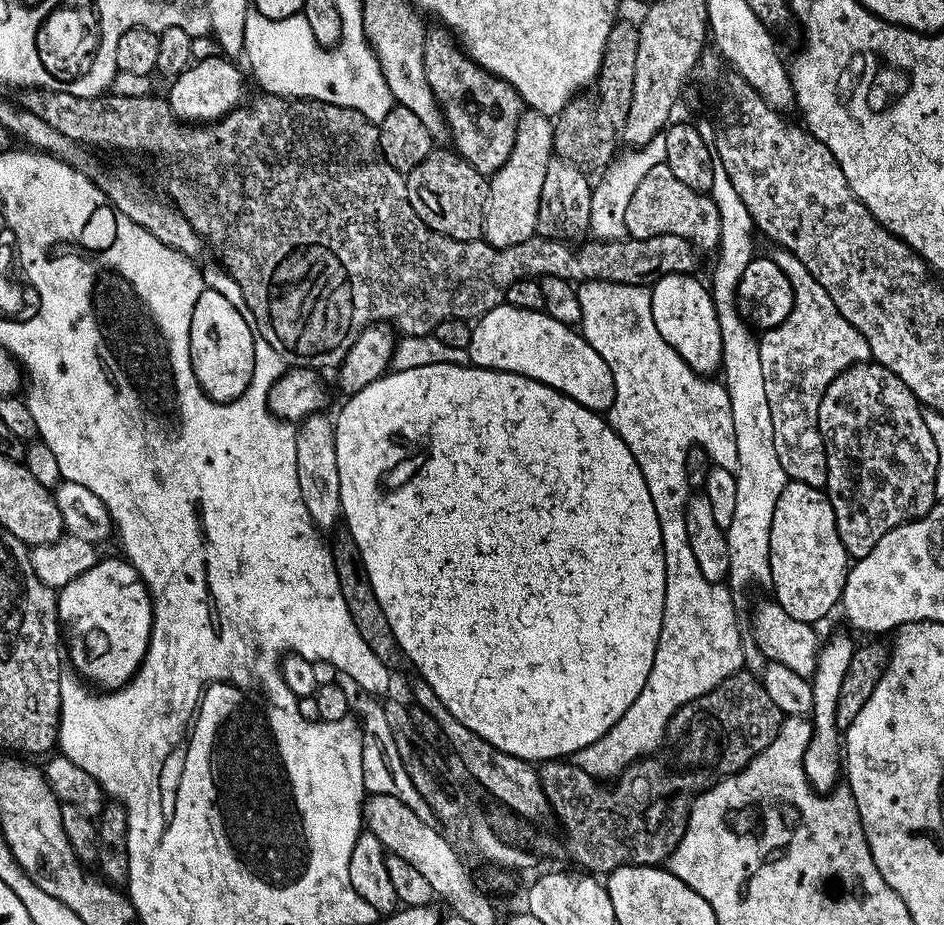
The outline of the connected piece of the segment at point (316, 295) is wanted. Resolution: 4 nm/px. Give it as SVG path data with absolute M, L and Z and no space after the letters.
M29 88L19 93L18 104L21 109L36 114L47 125L52 126L67 138L72 138L85 146L98 148L121 148L124 152L149 152L152 156L161 156L172 169L168 172L168 192L172 195L171 203L175 209L189 220L207 247L213 248L220 255L222 263L228 267L234 283L240 287L239 299L243 307L250 313L251 323L258 333L259 339L270 342L285 365L291 367L306 367L324 370L336 370L347 356L347 352L362 334L364 328L373 322L387 322L394 326L397 333L406 336L427 336L435 333L438 322L446 318L458 318L471 321L486 315L506 301L506 290L514 286L519 280L530 280L541 276L553 276L573 282L585 280L609 280L615 284L638 284L651 286L661 276L670 274L695 273L697 249L692 247L686 238L678 238L674 234L658 234L654 238L634 240L598 240L589 239L589 244L580 242L573 247L571 243L562 240L551 240L545 236L535 234L524 242L505 248L490 246L484 239L455 240L434 231L410 206L408 197L408 182L405 173L394 170L390 162L382 154L380 145L380 129L373 121L367 120L357 108L351 106L334 106L330 102L321 100L305 100L290 96L273 96L259 94L252 101L249 99L243 106L237 106L215 123L208 122L203 126L189 126L177 120L167 99L160 96L75 96L69 92L54 92L47 88Z

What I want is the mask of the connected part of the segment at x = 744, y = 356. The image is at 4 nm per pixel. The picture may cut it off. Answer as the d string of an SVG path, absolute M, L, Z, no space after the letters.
M713 155L712 161L714 162L714 186L711 190L712 201L714 206L718 206L718 218L720 219L720 242L718 245L718 251L715 253L716 265L712 268L712 284L710 280L710 291L712 294L712 301L714 302L714 310L718 314L718 326L722 330L722 383L724 388L728 392L728 409L730 410L730 418L734 418L734 435L735 441L738 446L738 462L735 470L736 481L738 482L738 499L736 509L734 509L734 522L730 522L730 526L727 528L728 534L728 549L730 550L730 570L726 577L726 583L733 593L740 594L748 588L748 583L752 584L764 584L764 586L771 585L772 583L772 571L770 570L770 562L768 561L768 555L770 554L770 526L774 522L774 506L778 506L778 498L782 494L782 490L788 484L788 475L782 470L782 462L778 462L778 450L774 450L774 422L770 419L770 402L766 398L766 382L762 382L762 358L760 357L760 342L757 333L753 331L747 320L739 310L737 304L736 295L739 292L739 279L742 278L742 274L745 273L746 266L749 266L754 257L754 251L752 251L752 236L754 237L754 225L752 223L752 215L750 210L746 210L746 202L742 202L742 198L738 198L738 190L734 190L734 182L730 182L730 178L726 174L726 166L722 166L722 158L718 158Z

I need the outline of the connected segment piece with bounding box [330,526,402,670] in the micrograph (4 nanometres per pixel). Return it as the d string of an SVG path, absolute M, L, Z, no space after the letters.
M337 527L334 535L336 537L330 540L332 561L334 562L334 570L338 574L338 586L342 586L342 598L346 598L346 610L350 610L350 618L354 618L354 626L358 626L358 634L362 634L362 642L366 642L366 646L370 646L370 650L374 650L374 654L378 654L378 658L382 658L382 662L389 670L396 670L400 660L402 664L402 653L390 630L390 622L386 622L386 610L382 610L382 602L378 602L378 594L374 594L374 586L370 586L370 578L366 574L366 566L362 562L362 550L358 550L358 546L347 527Z

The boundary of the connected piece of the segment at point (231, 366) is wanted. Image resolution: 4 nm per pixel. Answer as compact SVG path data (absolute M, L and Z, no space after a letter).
M212 286L205 287L198 302L194 302L190 318L190 362L194 378L198 378L198 386L208 397L223 404L237 400L250 386L254 374L257 337L249 317L233 300Z

